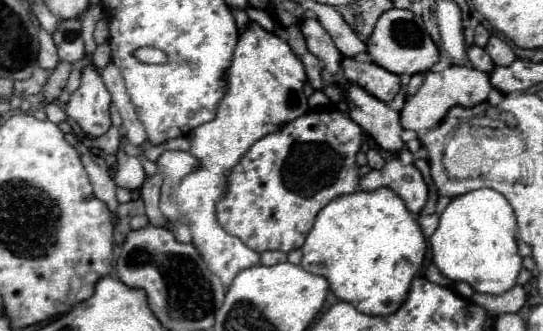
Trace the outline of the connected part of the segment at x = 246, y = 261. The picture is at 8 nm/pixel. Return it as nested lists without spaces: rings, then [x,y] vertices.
[[[250,23],[248,29],[240,33],[232,65],[226,71],[226,81],[228,91],[218,105],[216,119],[196,127],[188,137],[190,153],[198,159],[200,167],[182,179],[176,201],[182,215],[190,221],[192,245],[210,271],[228,287],[238,271],[260,263],[260,253],[226,233],[216,219],[216,201],[226,195],[228,169],[232,169],[258,139],[280,131],[286,123],[308,113],[308,103],[304,95],[306,73],[302,61],[292,53],[286,41],[270,35],[258,23]]]

